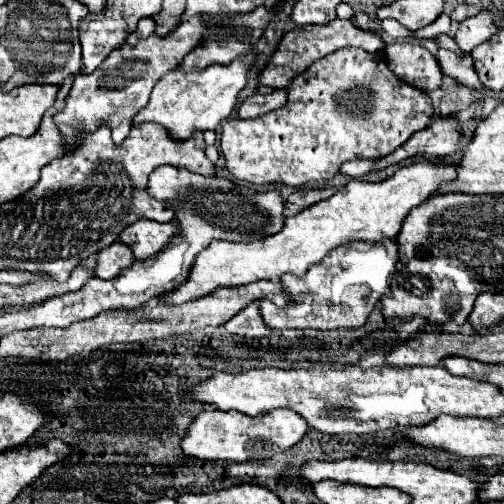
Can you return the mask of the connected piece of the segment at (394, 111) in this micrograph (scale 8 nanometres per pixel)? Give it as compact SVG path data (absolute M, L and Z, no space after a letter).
M339 49L323 61L315 61L307 73L301 73L287 87L289 101L277 111L255 119L231 117L223 123L221 151L227 169L249 183L285 183L303 185L309 181L327 181L335 177L345 161L379 159L399 149L415 131L427 127L433 117L433 103L427 93L395 77L383 57L367 57L363 49Z

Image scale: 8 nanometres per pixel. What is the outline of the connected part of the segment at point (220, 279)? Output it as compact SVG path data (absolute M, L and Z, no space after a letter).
M419 159L417 163L411 163L407 167L401 167L399 171L395 171L393 177L385 179L385 181L363 181L363 179L351 179L345 187L341 187L333 197L319 201L315 205L311 205L309 209L303 209L291 217L285 219L285 227L277 233L277 235L269 235L265 239L257 239L253 243L229 243L229 241L213 241L207 249L203 249L203 253L199 253L199 257L195 259L195 265L191 269L191 277L187 279L187 285L179 287L175 293L169 293L167 297L161 297L165 303L187 303L199 297L205 297L209 293L213 293L217 287L239 287L239 285L247 285L247 283L255 283L261 279L269 279L269 281L281 281L281 275L285 273L293 273L297 277L301 277L303 273L307 273L307 269L315 263L319 263L331 249L343 245L343 243L351 243L351 241L383 241L383 237L387 239L395 239L401 231L403 219L405 215L421 205L425 199L429 199L441 183L453 181L457 175L457 161L431 161L431 159Z

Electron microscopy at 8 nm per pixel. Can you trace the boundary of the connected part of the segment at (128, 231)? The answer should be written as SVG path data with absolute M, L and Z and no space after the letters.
M141 219L125 227L119 233L117 241L127 245L133 251L135 259L147 259L155 255L159 249L163 249L163 245L167 245L167 241L171 241L175 233L177 233L177 227L171 223L157 223L157 221Z

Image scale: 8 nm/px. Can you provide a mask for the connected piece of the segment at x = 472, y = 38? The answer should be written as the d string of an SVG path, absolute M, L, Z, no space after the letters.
M481 11L477 13L475 17L463 21L459 27L457 27L457 35L455 35L455 41L457 45L461 47L461 51L469 53L473 51L479 43L487 41L493 33L497 33L497 27L491 19L491 13L489 11Z

